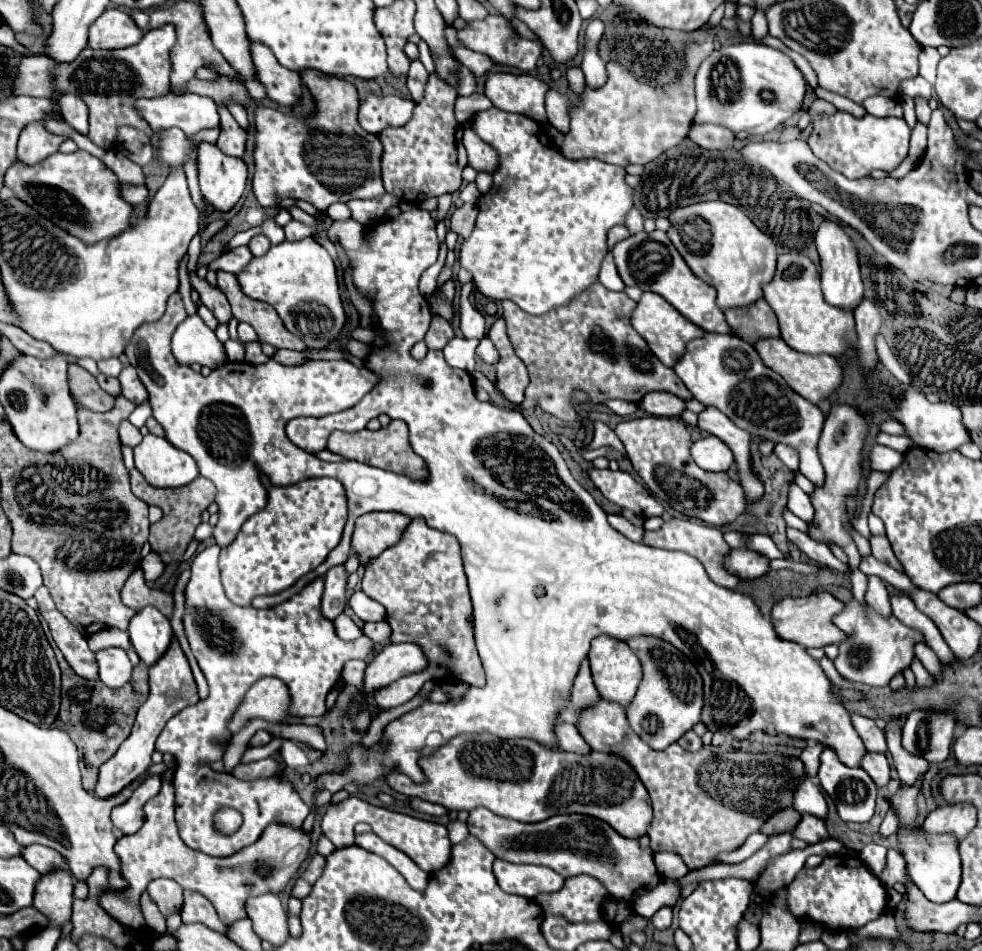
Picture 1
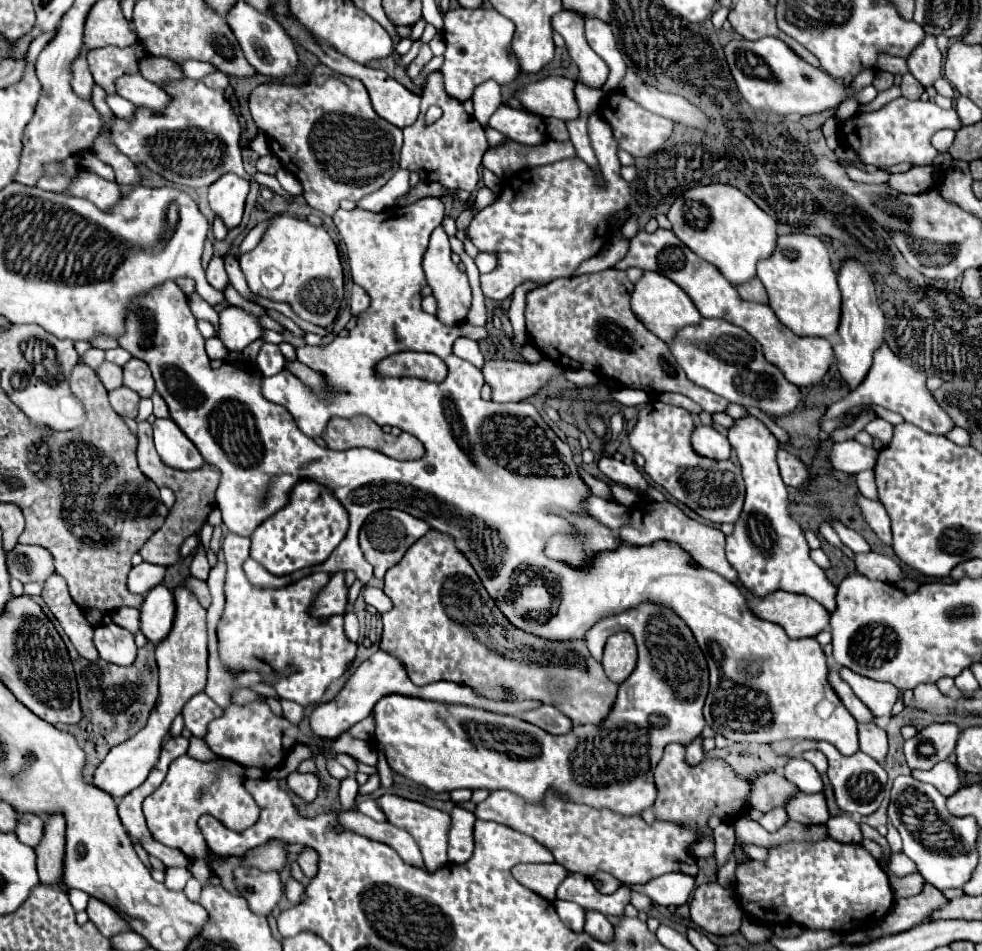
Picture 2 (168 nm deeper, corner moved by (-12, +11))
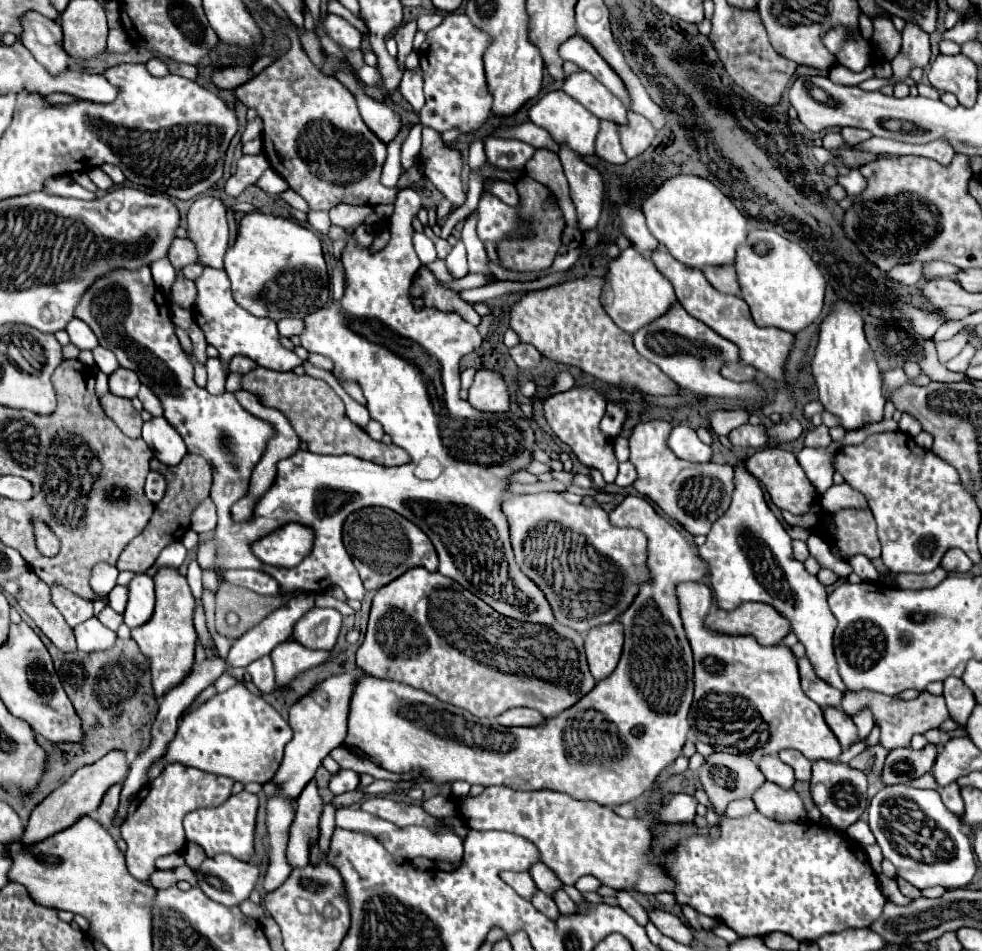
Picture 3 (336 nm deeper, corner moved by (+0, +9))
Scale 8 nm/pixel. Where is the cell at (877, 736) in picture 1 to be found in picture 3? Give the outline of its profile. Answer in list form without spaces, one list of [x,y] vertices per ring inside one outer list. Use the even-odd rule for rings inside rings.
[[[806,657],[798,659],[798,673],[800,673],[800,683],[802,691],[820,707],[840,707],[842,693],[838,689],[832,689],[828,683],[822,679],[816,679],[814,669]]]

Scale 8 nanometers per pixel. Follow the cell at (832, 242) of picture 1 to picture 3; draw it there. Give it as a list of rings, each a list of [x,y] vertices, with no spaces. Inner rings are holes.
[[[838,301],[834,313],[824,319],[818,347],[810,365],[818,387],[818,401],[822,403],[824,411],[838,417],[844,431],[856,431],[884,419],[886,401],[882,395],[882,373],[864,337],[864,321],[850,303]]]

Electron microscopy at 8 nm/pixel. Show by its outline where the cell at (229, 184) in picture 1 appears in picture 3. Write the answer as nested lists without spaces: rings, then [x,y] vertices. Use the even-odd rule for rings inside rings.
[[[198,197],[188,209],[186,231],[186,239],[190,239],[196,247],[198,263],[222,269],[224,253],[228,249],[226,205],[216,197]]]

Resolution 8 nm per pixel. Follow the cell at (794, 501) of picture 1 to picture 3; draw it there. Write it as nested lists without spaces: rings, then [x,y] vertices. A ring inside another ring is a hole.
[[[854,557],[854,559],[850,561],[850,565],[852,565],[854,573],[856,573],[862,581],[878,581],[878,579],[880,579],[880,573],[874,569],[872,563],[868,563],[866,557]]]

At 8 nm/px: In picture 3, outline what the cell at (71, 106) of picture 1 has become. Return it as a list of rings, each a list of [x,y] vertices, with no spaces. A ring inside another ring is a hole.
[[[26,11],[20,15],[20,23],[20,39],[36,61],[40,61],[52,75],[68,69],[68,55],[62,47],[62,27],[56,21],[36,11]]]

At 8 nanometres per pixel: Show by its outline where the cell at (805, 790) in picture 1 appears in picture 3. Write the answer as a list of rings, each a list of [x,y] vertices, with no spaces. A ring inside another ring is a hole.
[[[768,755],[768,757],[762,757],[758,761],[758,769],[764,773],[766,781],[772,781],[780,787],[786,787],[786,789],[792,789],[794,787],[794,771],[792,767],[786,767],[786,763],[782,763],[778,757],[774,755]]]

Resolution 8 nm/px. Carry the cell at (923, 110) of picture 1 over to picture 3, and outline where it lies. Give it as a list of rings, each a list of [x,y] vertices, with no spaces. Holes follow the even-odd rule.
[[[906,23],[902,31],[902,51],[890,61],[896,79],[908,77],[912,67],[926,67],[930,61],[930,43],[928,33],[920,31],[916,23]]]

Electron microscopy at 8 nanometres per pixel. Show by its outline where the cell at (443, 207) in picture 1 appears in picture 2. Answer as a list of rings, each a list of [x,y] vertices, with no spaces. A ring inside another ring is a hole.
[[[438,225],[434,231],[432,231],[432,237],[430,237],[430,245],[428,245],[428,251],[424,255],[424,273],[426,273],[426,279],[428,279],[428,285],[434,289],[434,297],[438,301],[438,313],[436,317],[444,323],[444,325],[458,325],[464,321],[468,309],[470,309],[470,285],[468,285],[468,277],[466,273],[462,273],[450,259],[452,255],[452,249],[450,249],[450,241],[448,241],[448,235],[444,231],[442,225]]]

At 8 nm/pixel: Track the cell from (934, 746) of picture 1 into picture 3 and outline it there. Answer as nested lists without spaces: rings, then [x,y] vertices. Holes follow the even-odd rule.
[[[926,745],[922,751],[914,751],[914,749],[890,751],[882,769],[882,783],[898,785],[898,783],[908,783],[912,779],[918,779],[920,775],[930,771],[936,755],[938,755],[936,745]]]

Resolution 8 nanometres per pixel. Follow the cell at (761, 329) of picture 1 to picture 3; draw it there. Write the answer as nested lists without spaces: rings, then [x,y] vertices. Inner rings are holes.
[[[704,267],[704,277],[718,289],[720,293],[730,293],[730,295],[740,295],[738,279],[734,267]]]

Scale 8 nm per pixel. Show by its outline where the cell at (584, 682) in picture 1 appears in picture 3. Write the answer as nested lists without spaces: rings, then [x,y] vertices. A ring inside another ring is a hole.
[[[626,497],[610,513],[610,521],[616,523],[616,527],[640,529],[648,537],[648,569],[652,573],[652,583],[640,585],[640,593],[634,603],[618,617],[624,625],[626,641],[620,665],[612,671],[612,675],[598,681],[588,695],[584,695],[568,711],[562,711],[562,715],[544,719],[540,727],[504,729],[494,719],[472,717],[468,711],[442,703],[422,689],[362,673],[350,699],[348,735],[344,745],[364,751],[372,763],[394,773],[406,773],[420,767],[424,769],[424,777],[432,783],[468,781],[470,785],[504,785],[520,791],[552,789],[610,807],[634,801],[648,791],[658,773],[676,761],[690,729],[688,711],[692,705],[694,669],[692,649],[680,617],[676,585],[684,581],[702,581],[708,567],[706,561],[700,559],[696,547],[688,543],[662,515],[658,515],[644,497]]]

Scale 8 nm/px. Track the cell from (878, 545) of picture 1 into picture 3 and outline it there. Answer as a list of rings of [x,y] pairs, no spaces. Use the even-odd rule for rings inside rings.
[[[848,483],[832,485],[822,493],[822,509],[828,513],[848,509],[848,507],[868,507],[864,495],[856,489],[852,489]]]

